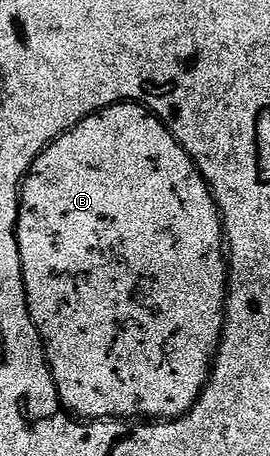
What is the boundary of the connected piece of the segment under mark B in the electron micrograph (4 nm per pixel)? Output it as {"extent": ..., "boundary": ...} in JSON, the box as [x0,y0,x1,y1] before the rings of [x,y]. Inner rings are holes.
{"extent":[18,101,228,421],"boundary":[[[123,101],[113,103],[96,115],[89,115],[87,119],[81,119],[72,129],[68,129],[58,139],[53,139],[36,157],[36,161],[30,166],[30,172],[22,180],[22,189],[18,200],[18,248],[20,249],[20,261],[22,262],[22,276],[24,277],[24,289],[26,300],[32,321],[36,325],[38,335],[42,338],[42,347],[46,350],[46,364],[54,378],[54,384],[58,390],[58,399],[63,407],[71,415],[82,421],[165,421],[178,419],[186,415],[194,408],[194,403],[202,396],[202,390],[206,387],[206,381],[210,378],[214,366],[214,357],[218,353],[218,346],[222,343],[222,330],[226,320],[226,289],[228,286],[228,252],[224,246],[224,232],[222,229],[222,214],[218,211],[218,202],[210,191],[210,186],[203,179],[200,169],[195,165],[193,157],[186,152],[176,141],[174,134],[166,128],[158,116],[140,103]]]}

